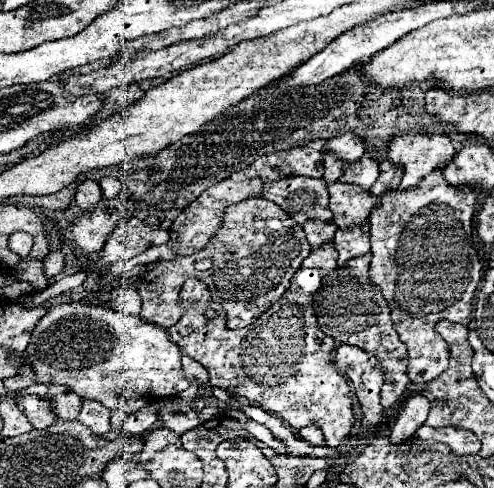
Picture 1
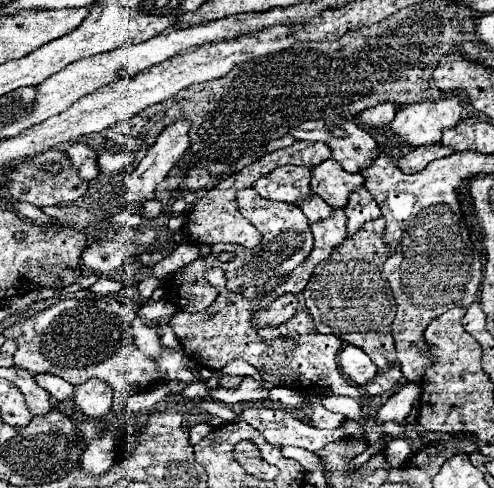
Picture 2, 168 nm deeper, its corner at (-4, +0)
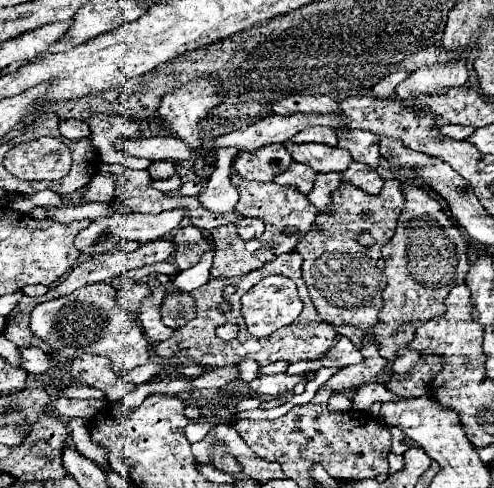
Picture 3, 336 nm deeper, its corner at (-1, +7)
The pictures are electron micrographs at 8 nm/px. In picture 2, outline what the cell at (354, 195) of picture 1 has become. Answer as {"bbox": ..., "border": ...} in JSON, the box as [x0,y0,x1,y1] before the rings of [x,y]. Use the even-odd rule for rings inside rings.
{"bbox":[310,158,364,210],"border":[[[332,158],[324,160],[316,168],[310,168],[310,174],[312,174],[310,176],[312,190],[334,210],[344,208],[348,204],[350,192],[364,184],[362,174],[344,172],[344,168],[340,168],[340,164],[336,164],[336,160]]]}

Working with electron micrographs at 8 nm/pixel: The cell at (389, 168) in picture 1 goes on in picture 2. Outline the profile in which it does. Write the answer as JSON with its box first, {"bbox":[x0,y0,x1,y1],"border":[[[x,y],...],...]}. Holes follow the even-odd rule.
{"bbox":[398,144,452,174],"border":[[[432,144],[432,148],[416,148],[412,152],[408,152],[402,160],[398,160],[398,168],[406,174],[414,174],[418,170],[422,170],[426,164],[430,164],[432,160],[450,156],[452,150],[444,148],[444,144]]]}

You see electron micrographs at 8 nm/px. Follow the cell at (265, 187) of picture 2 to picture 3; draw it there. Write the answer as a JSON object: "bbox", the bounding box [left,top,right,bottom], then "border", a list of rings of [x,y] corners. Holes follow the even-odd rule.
{"bbox":[235,145,293,181],"border":[[[265,145],[257,153],[241,153],[235,159],[235,171],[249,181],[273,181],[293,163],[291,153],[283,145]]]}

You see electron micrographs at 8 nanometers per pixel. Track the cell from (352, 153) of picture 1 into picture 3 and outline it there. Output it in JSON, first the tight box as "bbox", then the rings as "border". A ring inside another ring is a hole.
{"bbox":[371,73,407,99],"border":[[[393,73],[385,79],[381,79],[373,89],[371,89],[371,95],[379,97],[379,99],[391,99],[395,95],[395,87],[407,77],[407,73]]]}

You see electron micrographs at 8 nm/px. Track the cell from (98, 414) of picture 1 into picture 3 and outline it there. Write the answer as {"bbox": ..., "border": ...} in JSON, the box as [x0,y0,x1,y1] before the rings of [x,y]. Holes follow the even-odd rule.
{"bbox":[71,353,119,393],"border":[[[81,353],[81,357],[77,357],[77,361],[73,361],[71,365],[71,381],[107,393],[109,389],[115,387],[119,377],[113,373],[111,361],[107,357]]]}

